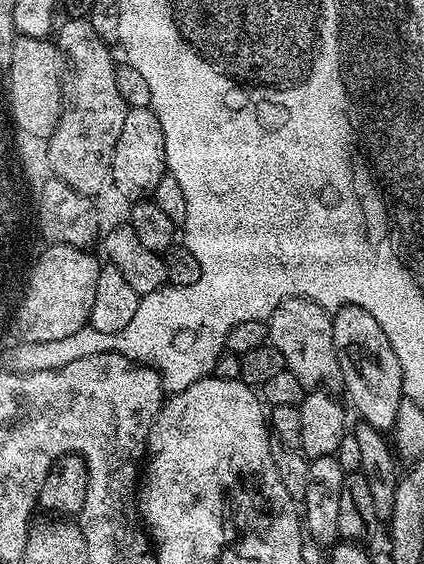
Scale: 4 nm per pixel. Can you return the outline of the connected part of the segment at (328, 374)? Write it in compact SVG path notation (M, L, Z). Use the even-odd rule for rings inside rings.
M287 299L274 309L268 323L268 338L271 346L282 353L287 370L302 381L306 389L324 389L327 383L340 379L340 366L334 349L332 332L332 315L321 304L312 303L309 299Z

